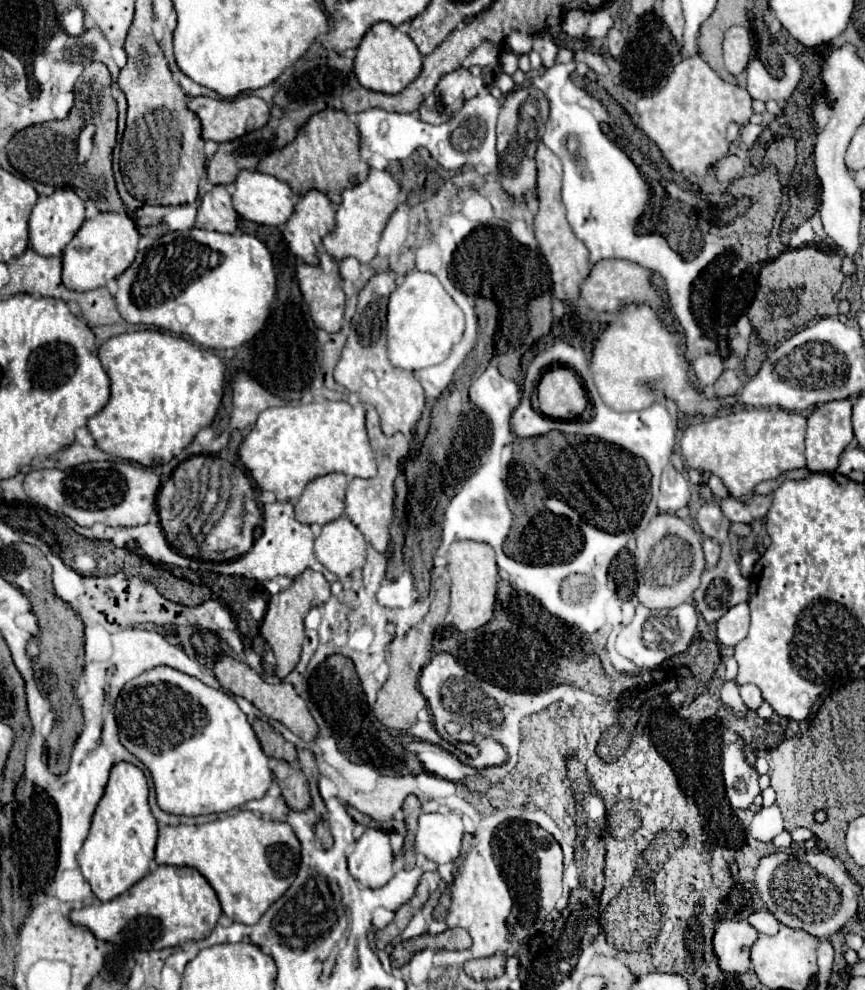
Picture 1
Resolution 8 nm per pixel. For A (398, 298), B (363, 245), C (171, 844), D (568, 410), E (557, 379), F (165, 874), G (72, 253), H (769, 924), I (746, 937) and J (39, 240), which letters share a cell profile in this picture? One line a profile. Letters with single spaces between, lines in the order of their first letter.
A
B
C
D E
F
G
H
I
J

